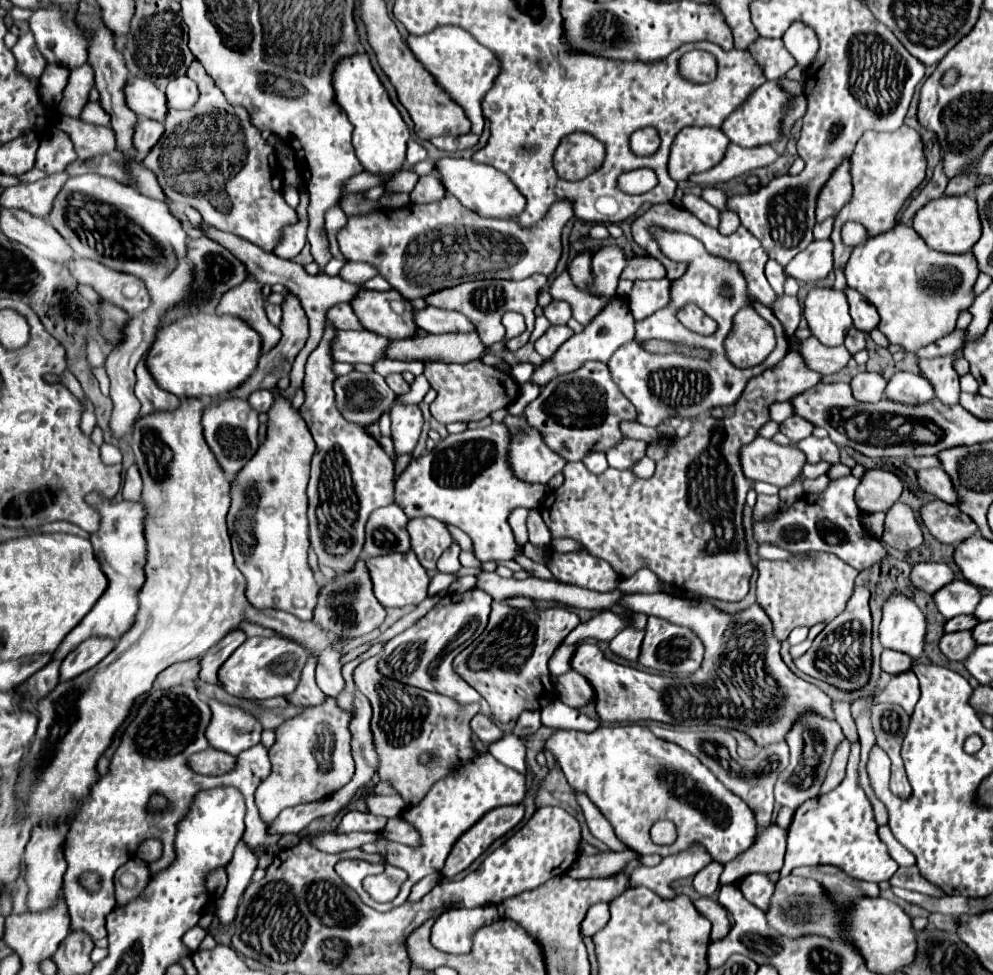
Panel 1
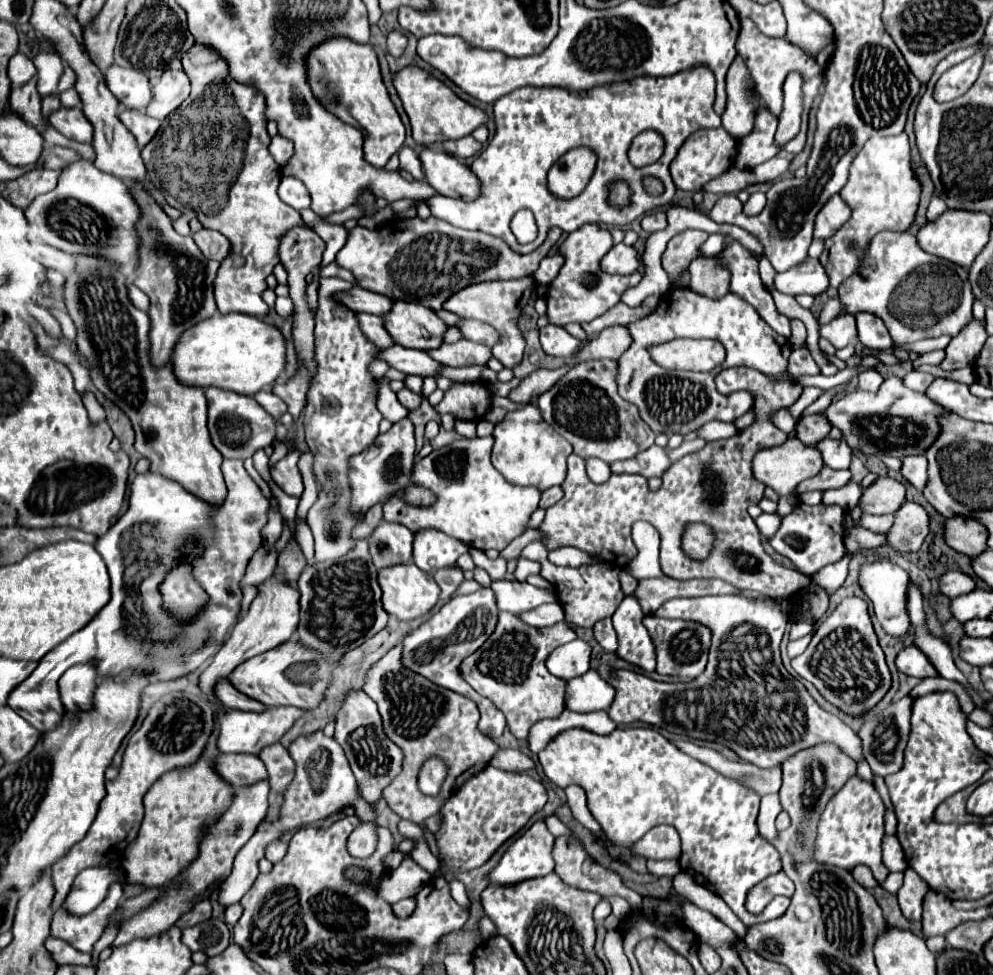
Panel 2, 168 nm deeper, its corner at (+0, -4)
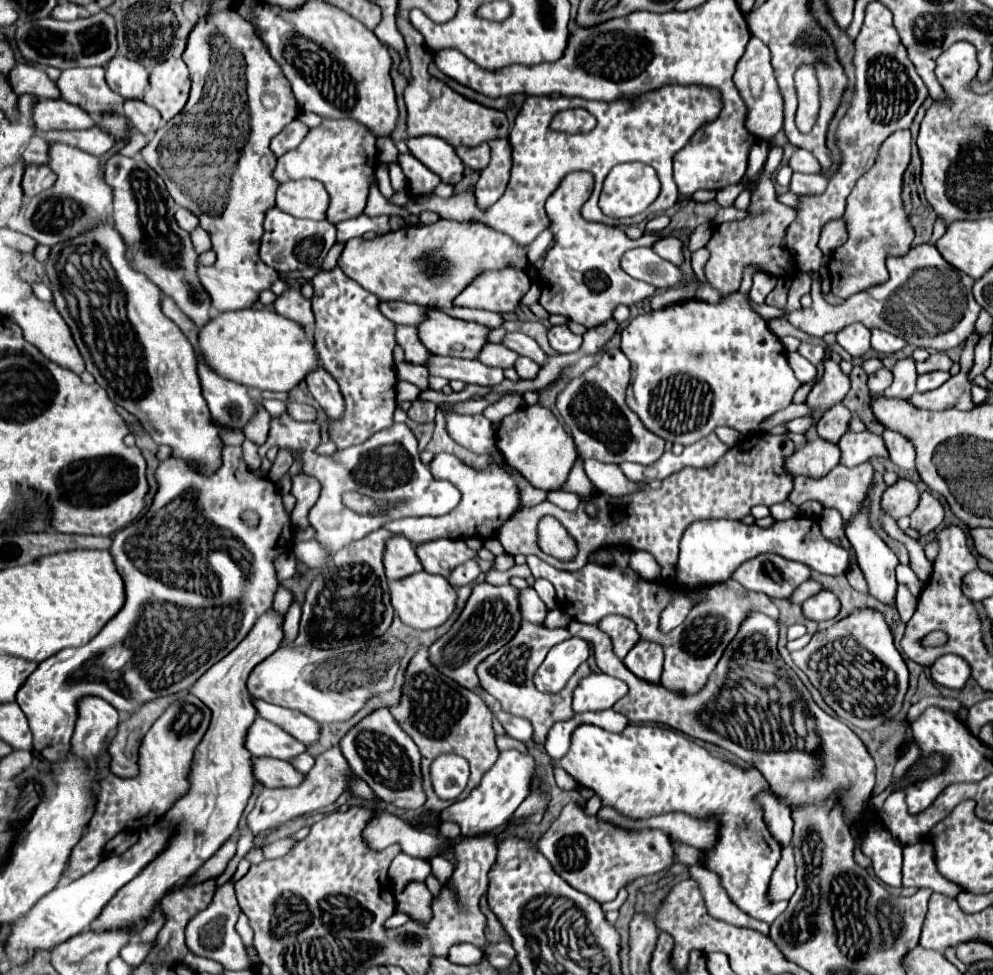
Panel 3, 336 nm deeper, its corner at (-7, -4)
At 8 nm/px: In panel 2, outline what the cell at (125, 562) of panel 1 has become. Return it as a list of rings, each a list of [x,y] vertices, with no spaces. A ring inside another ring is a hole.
[[[226,458],[222,472],[228,494],[220,506],[196,498],[178,482],[158,472],[148,470],[136,474],[130,486],[128,510],[96,542],[96,550],[104,558],[112,582],[108,606],[84,630],[78,630],[68,642],[62,642],[52,654],[46,654],[28,676],[28,682],[20,682],[8,698],[8,706],[38,732],[46,734],[62,722],[64,706],[58,694],[58,680],[76,664],[92,664],[98,678],[112,678],[124,670],[136,670],[152,674],[154,680],[168,682],[196,672],[220,650],[228,630],[238,622],[242,604],[240,582],[248,560],[262,544],[260,530],[268,522],[268,498],[244,470],[242,460]],[[188,544],[202,544],[200,554],[190,566],[194,580],[208,594],[208,604],[196,618],[176,620],[162,606],[160,584],[182,560],[182,548]]]

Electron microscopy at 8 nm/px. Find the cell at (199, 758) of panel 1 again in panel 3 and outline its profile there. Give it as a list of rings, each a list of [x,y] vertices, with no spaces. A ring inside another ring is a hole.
[[[253,758],[253,778],[265,788],[299,786],[303,782],[303,774],[299,774],[289,762],[275,758]]]

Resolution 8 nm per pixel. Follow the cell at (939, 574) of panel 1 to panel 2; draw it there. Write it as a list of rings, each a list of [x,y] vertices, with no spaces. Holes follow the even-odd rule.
[[[946,572],[940,578],[940,590],[948,598],[956,598],[956,596],[968,594],[974,588],[976,588],[976,582],[968,574],[964,574],[964,572]]]

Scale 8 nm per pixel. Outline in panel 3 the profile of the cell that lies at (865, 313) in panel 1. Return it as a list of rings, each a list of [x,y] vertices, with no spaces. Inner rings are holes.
[[[871,330],[871,348],[883,354],[895,354],[901,348],[905,348],[907,342],[899,336],[893,336],[885,330]]]

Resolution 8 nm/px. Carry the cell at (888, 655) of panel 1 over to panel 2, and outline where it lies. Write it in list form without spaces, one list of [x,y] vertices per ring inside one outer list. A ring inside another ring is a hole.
[[[916,646],[904,648],[896,658],[896,666],[900,672],[904,672],[908,676],[916,676],[916,678],[938,676],[938,670],[932,666],[932,662],[926,658],[926,654]]]

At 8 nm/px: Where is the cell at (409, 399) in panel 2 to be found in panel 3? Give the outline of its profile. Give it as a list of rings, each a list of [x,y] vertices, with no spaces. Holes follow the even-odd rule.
[[[413,400],[411,402],[411,408],[407,412],[407,416],[415,422],[433,422],[435,418],[435,412],[437,412],[437,404],[435,402],[427,402],[427,400]]]

